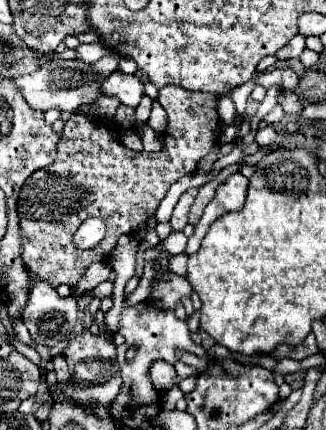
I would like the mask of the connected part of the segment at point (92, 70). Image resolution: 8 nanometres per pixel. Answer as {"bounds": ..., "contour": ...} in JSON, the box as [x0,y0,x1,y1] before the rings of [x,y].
{"bounds":[16,52,120,116],"contour":[[[116,52],[106,54],[104,58],[100,58],[94,64],[86,64],[80,60],[74,60],[74,62],[72,60],[54,60],[32,74],[16,76],[16,84],[22,92],[22,96],[26,98],[26,102],[30,104],[30,108],[36,108],[40,112],[58,108],[64,116],[70,116],[82,104],[98,102],[98,98],[102,96],[102,80],[118,68],[118,60],[120,60],[120,56]]]}

